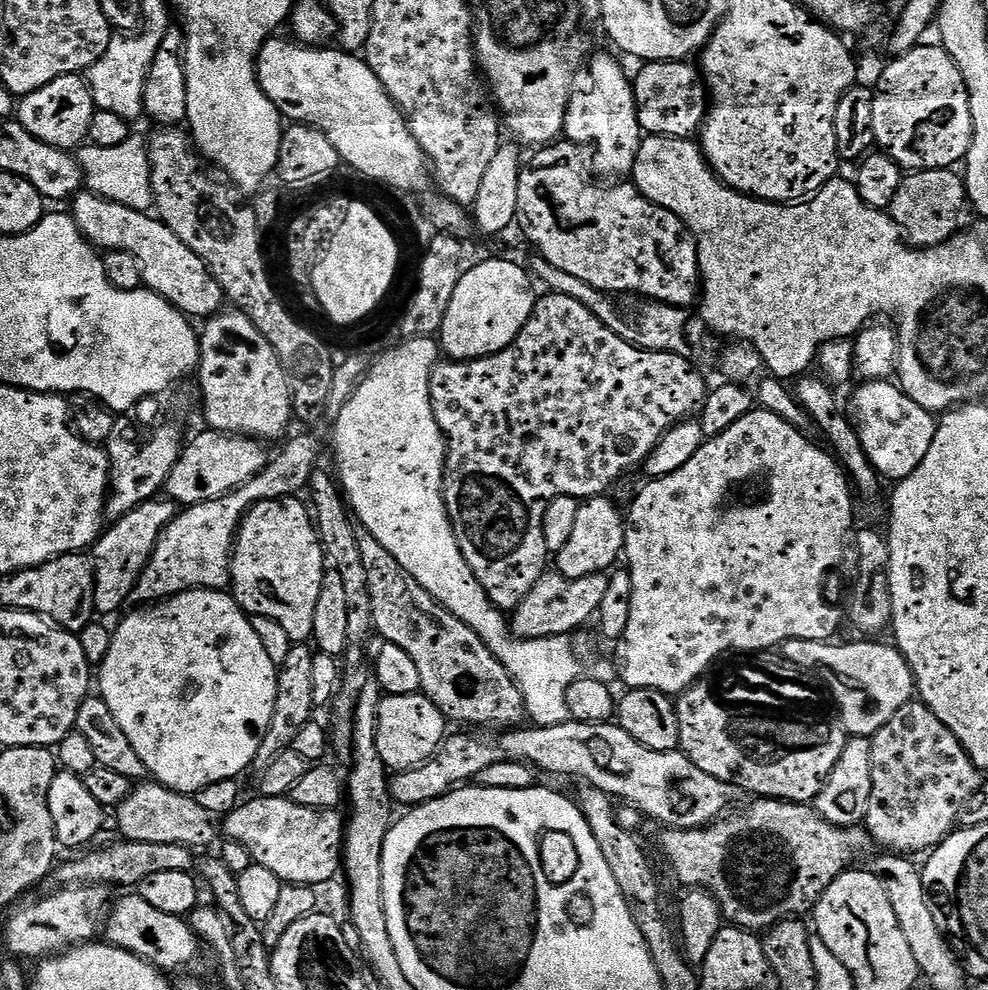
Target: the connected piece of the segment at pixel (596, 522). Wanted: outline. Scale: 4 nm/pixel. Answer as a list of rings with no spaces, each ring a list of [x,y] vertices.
[[[607,495],[594,496],[581,503],[578,510],[578,522],[574,522],[570,542],[554,556],[555,571],[559,572],[561,576],[571,580],[599,576],[607,573],[613,567],[611,564],[616,559],[618,561],[621,559],[624,550],[626,516],[623,511],[620,513],[608,499]]]

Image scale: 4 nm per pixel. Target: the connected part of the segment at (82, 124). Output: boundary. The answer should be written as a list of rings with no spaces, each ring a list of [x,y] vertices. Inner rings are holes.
[[[77,74],[54,78],[50,86],[42,86],[42,90],[34,90],[34,94],[23,97],[18,104],[18,119],[34,138],[55,148],[76,150],[88,140],[90,124],[97,111],[92,87],[83,75]]]

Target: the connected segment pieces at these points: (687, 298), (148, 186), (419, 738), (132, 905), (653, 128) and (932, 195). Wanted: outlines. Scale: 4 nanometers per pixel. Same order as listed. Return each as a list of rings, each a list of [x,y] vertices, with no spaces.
[[[560,143],[541,147],[532,160],[532,168],[524,166],[518,178],[516,224],[540,251],[539,259],[566,274],[574,274],[574,278],[582,278],[582,282],[594,286],[599,292],[637,292],[640,296],[648,296],[644,298],[652,302],[691,309],[702,295],[695,236],[674,213],[646,199],[635,183],[616,182],[613,188],[596,184],[589,153],[581,145]]]
[[[129,135],[122,146],[98,146],[89,143],[79,149],[78,159],[80,168],[84,171],[87,191],[103,200],[130,206],[130,210],[148,212],[153,207],[152,163],[148,157],[145,137]]]
[[[417,694],[414,696],[385,695],[380,702],[380,713],[376,715],[378,730],[378,754],[382,754],[385,768],[396,772],[407,772],[410,768],[419,768],[432,759],[440,751],[445,739],[446,721],[444,716],[430,702],[427,696]]]
[[[124,894],[120,901],[113,903],[106,920],[106,940],[116,948],[133,952],[154,967],[172,974],[175,968],[184,968],[196,960],[202,948],[202,941],[183,916],[166,914],[146,902],[139,894]]]
[[[654,60],[641,68],[644,69],[632,80],[641,129],[654,136],[681,138],[699,133],[710,107],[710,93],[701,69],[695,63],[682,60]]]
[[[926,168],[923,170],[912,170],[907,173],[901,179],[900,185],[898,186],[898,194],[894,194],[894,198],[892,199],[892,206],[890,209],[890,215],[893,220],[895,220],[896,224],[900,227],[901,232],[904,233],[905,237],[915,247],[921,248],[935,248],[937,244],[945,244],[947,240],[951,240],[953,236],[957,235],[958,229],[956,228],[960,224],[960,215],[963,214],[964,208],[966,212],[966,205],[968,204],[968,191],[964,189],[964,178],[963,175],[959,171],[949,170],[946,168]]]

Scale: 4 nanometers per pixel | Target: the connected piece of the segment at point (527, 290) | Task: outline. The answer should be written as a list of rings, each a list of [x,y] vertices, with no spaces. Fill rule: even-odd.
[[[484,260],[472,269],[465,271],[454,292],[453,302],[446,311],[444,325],[438,333],[439,343],[443,351],[448,352],[453,361],[483,360],[486,356],[494,356],[505,348],[512,347],[520,337],[528,321],[536,311],[537,297],[532,296],[532,284],[528,276],[512,260]]]

